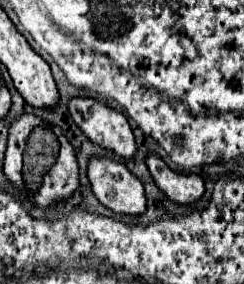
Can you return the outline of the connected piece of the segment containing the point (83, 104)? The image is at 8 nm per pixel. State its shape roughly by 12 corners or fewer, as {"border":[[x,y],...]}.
{"border":[[88,97],[68,111],[90,141],[134,157],[136,141],[120,111]]}

